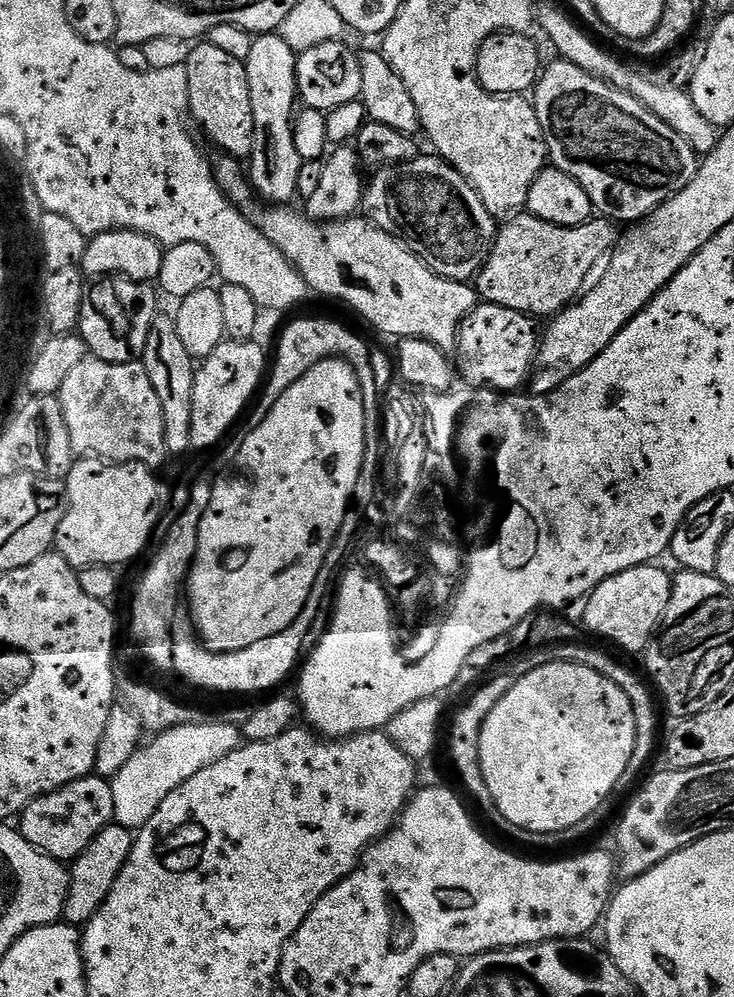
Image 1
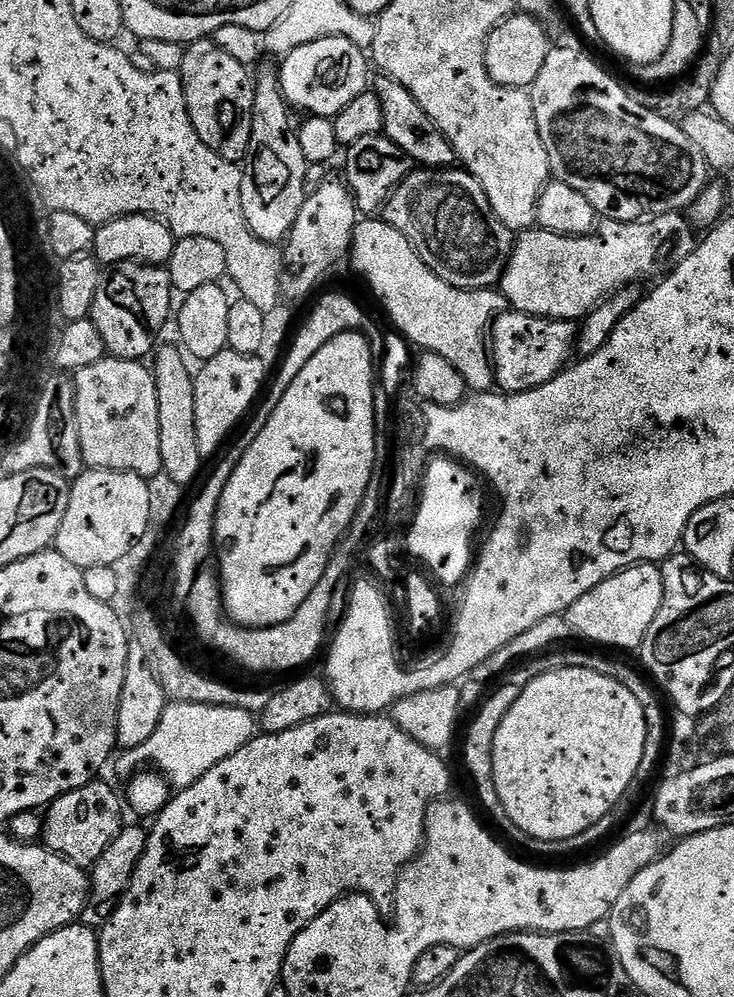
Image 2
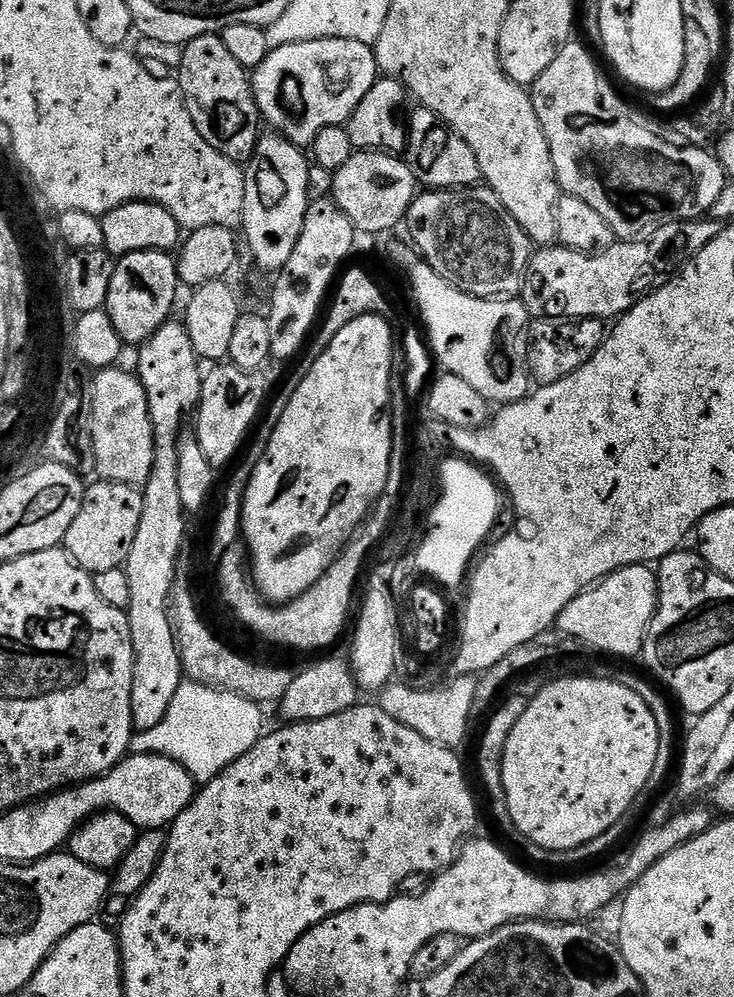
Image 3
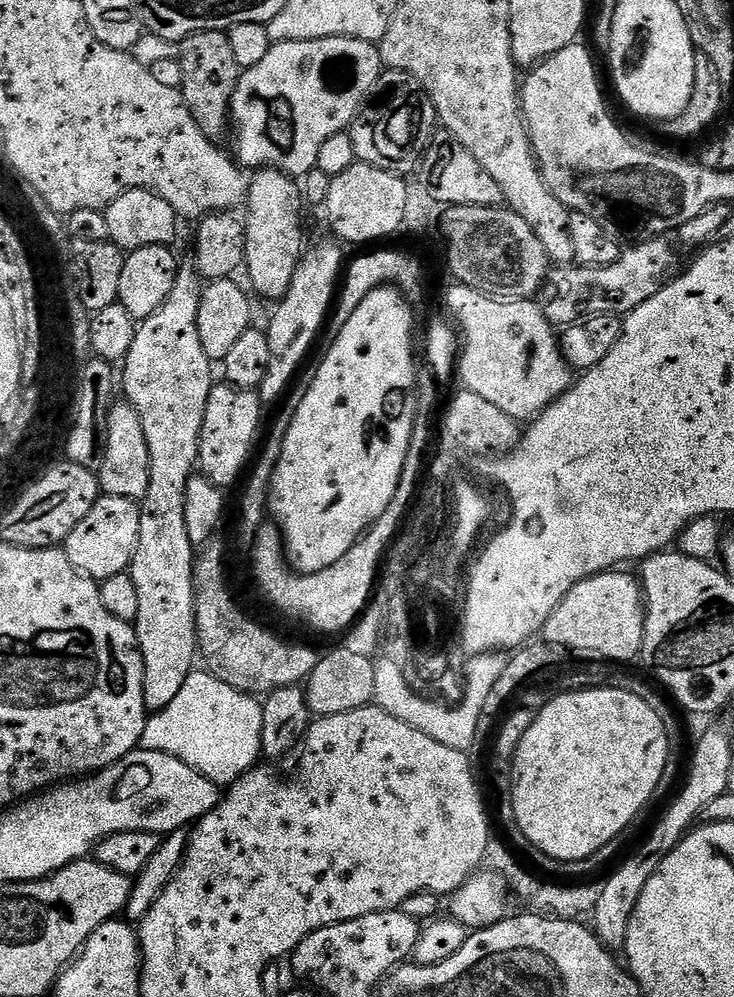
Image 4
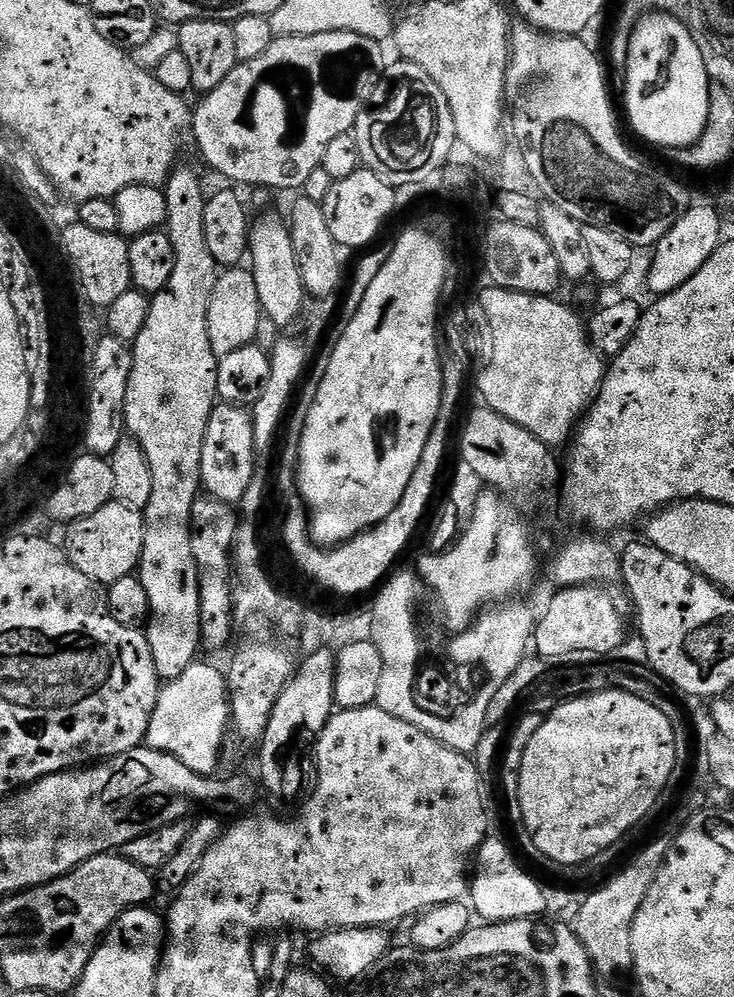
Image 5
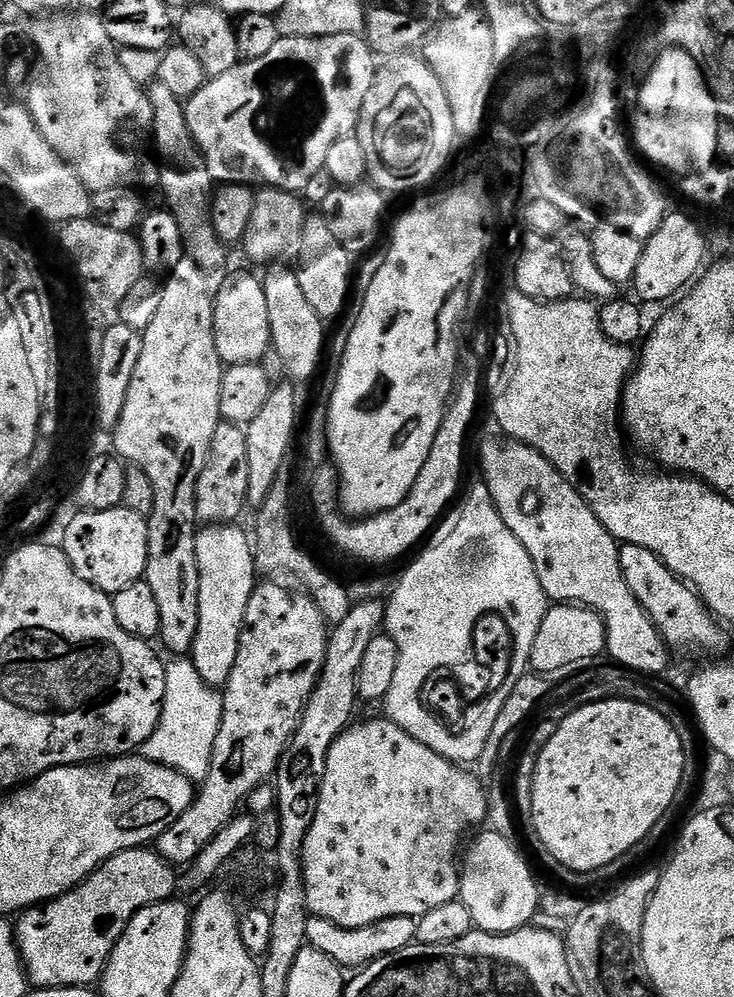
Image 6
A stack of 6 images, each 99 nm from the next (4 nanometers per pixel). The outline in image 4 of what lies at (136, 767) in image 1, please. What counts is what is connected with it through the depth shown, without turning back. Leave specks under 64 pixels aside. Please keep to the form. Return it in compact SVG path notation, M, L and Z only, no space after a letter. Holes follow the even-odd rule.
M196 670L186 678L170 706L149 715L140 748L170 754L217 786L227 786L243 772L257 767L256 759L261 759L263 709L263 703L255 695L226 686L226 682L207 670Z

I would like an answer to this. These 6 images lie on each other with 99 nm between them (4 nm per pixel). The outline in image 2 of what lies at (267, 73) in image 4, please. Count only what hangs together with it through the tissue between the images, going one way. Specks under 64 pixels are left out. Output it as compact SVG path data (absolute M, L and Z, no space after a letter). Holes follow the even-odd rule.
M322 38L318 42L310 42L310 46L298 46L294 54L283 57L281 64L284 65L278 68L278 75L282 94L293 109L301 108L304 114L335 118L343 108L350 106L350 102L354 102L354 98L358 98L358 94L366 91L370 84L370 60L365 49L354 46L354 42L346 38Z

